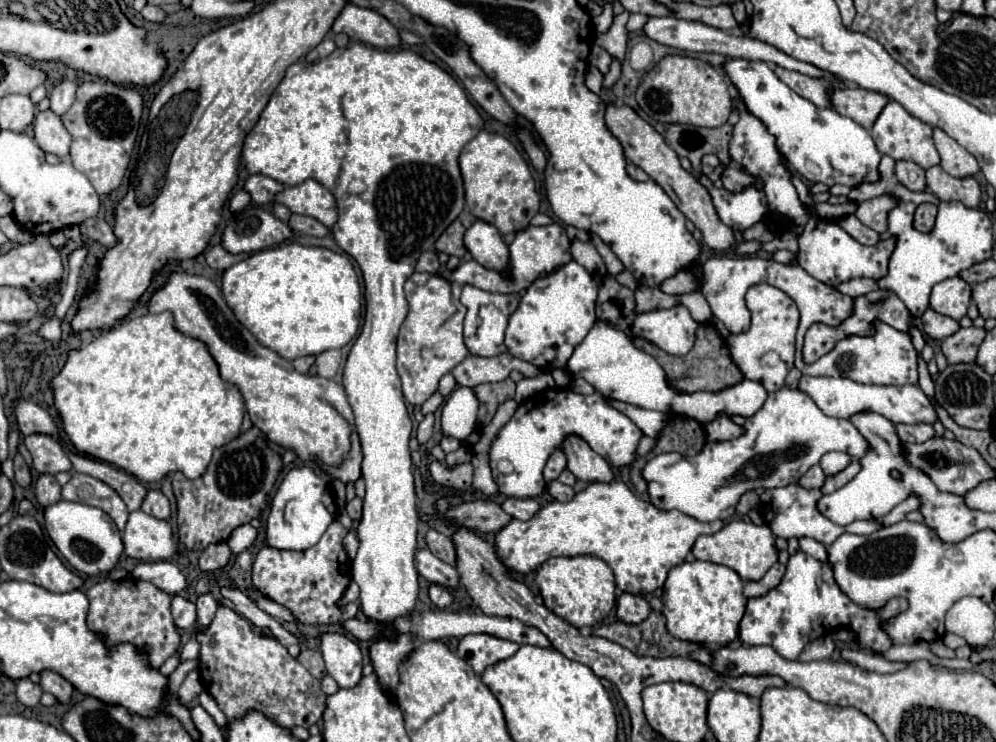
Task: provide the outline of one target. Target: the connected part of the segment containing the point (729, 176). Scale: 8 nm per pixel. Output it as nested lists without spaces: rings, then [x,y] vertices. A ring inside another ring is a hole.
[[[726,166],[726,168],[724,168],[722,184],[724,184],[726,190],[730,190],[730,192],[740,192],[740,190],[744,190],[746,186],[750,186],[752,182],[756,182],[756,184],[760,186],[760,182],[758,182],[756,178],[748,176],[748,174],[742,172],[740,168],[736,168],[736,166]]]

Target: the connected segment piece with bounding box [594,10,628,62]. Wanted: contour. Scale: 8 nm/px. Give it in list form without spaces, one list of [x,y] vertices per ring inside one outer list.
[[[624,10],[622,14],[614,16],[612,28],[606,34],[598,34],[594,40],[598,46],[602,46],[610,56],[618,58],[620,62],[624,60],[624,54],[626,54],[626,40],[628,40],[626,22],[628,22],[628,12]]]

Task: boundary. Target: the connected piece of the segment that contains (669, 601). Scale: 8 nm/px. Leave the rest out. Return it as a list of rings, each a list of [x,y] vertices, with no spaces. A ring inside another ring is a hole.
[[[688,560],[668,572],[664,584],[664,608],[668,632],[680,640],[696,644],[726,646],[738,638],[738,624],[746,612],[746,598],[742,596],[742,578],[720,564]]]

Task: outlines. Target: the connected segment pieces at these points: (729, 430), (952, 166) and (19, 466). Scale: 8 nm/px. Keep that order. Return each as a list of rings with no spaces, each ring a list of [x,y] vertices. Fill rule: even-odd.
[[[718,416],[712,424],[704,424],[706,432],[708,432],[708,440],[712,442],[720,442],[720,440],[732,440],[736,436],[740,436],[740,432],[744,432],[740,426],[736,426],[728,416]]]
[[[934,128],[934,144],[942,158],[940,166],[950,176],[964,178],[964,176],[974,176],[980,170],[976,158],[972,154],[968,154],[968,150],[962,148],[956,140],[952,140],[944,130]]]
[[[16,454],[16,458],[14,458],[14,472],[16,472],[16,484],[22,488],[30,488],[32,474],[30,474],[28,464],[24,462],[24,458],[20,454]]]

